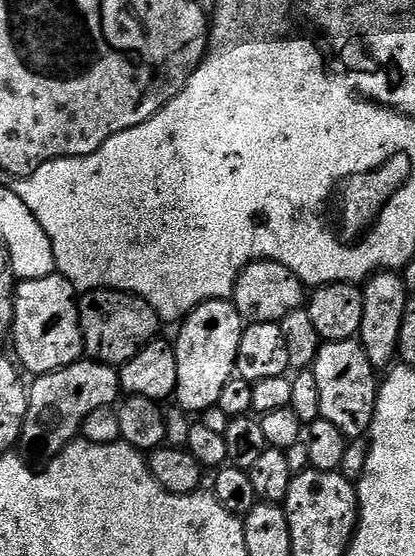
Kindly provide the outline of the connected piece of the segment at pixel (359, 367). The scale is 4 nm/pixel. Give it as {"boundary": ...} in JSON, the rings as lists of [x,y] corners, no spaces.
{"boundary":[[[361,341],[322,342],[312,367],[320,388],[320,415],[327,418],[347,439],[358,440],[369,431],[378,403],[379,375],[368,360]]]}

